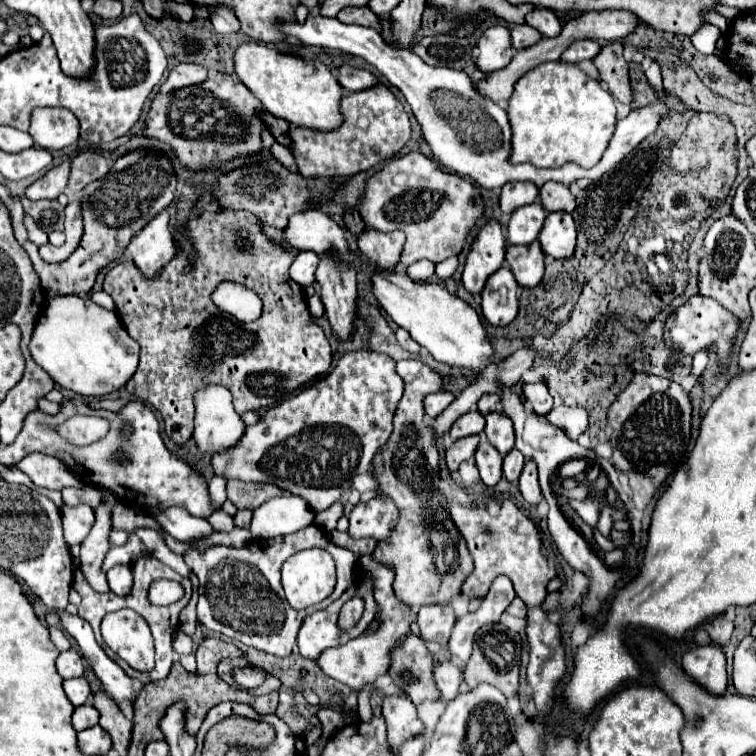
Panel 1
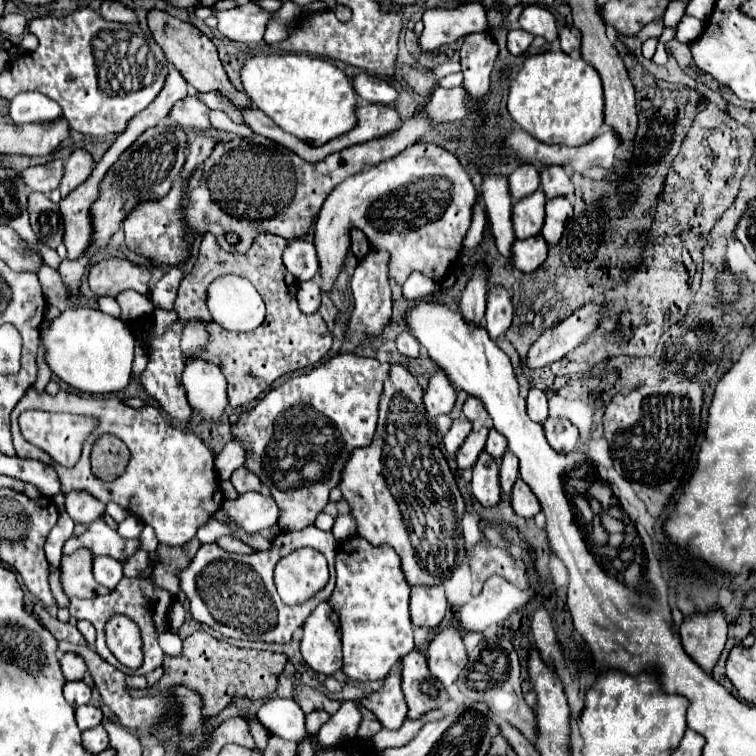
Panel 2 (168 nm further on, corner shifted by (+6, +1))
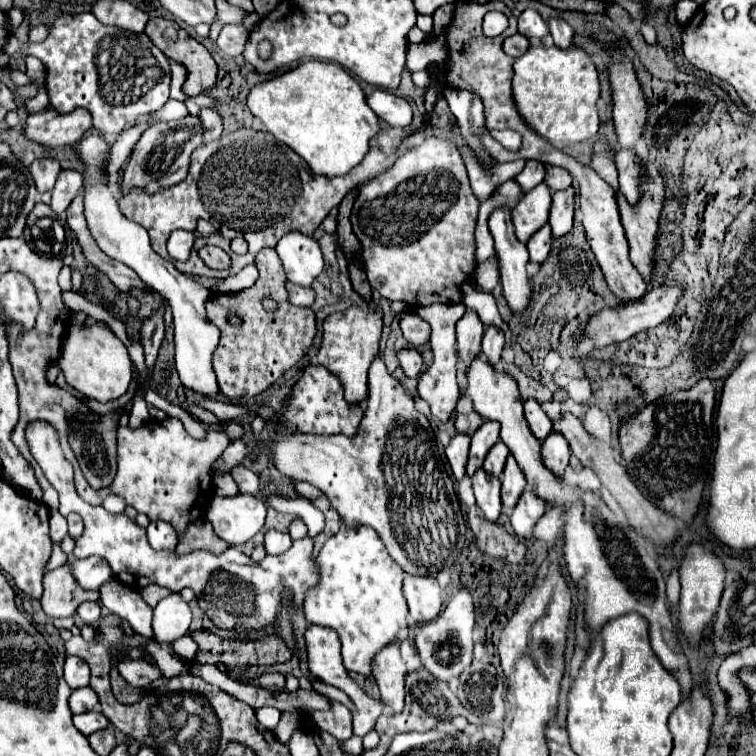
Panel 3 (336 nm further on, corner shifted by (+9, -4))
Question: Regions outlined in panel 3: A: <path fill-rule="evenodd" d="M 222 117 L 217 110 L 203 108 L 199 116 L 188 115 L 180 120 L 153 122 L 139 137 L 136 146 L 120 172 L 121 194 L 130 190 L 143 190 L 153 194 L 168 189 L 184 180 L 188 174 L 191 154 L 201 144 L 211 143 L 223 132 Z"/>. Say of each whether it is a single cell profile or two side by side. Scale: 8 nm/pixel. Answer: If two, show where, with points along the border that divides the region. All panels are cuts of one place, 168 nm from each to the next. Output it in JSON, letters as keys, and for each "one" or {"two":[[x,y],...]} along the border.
{"A":{"two":[[199,116],[202,130],[203,143]]}}

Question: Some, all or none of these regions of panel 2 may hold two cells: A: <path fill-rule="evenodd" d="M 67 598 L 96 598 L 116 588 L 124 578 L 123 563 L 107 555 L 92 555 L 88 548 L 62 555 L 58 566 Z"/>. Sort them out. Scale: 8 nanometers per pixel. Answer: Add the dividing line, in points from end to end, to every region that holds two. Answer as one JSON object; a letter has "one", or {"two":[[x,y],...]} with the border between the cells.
{"A":{"two":[[93,555],[91,570],[94,579],[111,590]]}}

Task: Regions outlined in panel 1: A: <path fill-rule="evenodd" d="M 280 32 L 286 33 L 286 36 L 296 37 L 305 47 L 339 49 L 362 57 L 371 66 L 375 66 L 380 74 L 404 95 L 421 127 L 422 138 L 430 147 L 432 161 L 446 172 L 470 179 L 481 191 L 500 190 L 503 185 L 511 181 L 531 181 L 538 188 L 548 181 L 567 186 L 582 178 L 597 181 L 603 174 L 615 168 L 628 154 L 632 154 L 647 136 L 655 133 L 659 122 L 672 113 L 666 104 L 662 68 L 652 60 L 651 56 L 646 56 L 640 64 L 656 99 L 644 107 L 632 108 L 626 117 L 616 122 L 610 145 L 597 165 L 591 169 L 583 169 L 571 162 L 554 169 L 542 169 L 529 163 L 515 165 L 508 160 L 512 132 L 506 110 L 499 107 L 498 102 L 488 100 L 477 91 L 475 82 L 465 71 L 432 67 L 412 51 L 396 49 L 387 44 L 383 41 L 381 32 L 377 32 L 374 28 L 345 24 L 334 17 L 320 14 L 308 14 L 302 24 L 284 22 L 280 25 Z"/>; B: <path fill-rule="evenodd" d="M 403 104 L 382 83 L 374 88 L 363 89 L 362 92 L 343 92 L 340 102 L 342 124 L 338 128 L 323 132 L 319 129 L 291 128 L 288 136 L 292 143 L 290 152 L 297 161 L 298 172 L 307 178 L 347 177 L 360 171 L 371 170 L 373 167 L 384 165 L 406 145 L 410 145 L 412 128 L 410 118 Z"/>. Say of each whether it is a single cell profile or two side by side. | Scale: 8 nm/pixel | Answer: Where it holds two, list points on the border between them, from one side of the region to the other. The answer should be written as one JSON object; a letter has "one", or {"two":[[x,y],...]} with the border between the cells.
{"A":"one","B":"one"}

